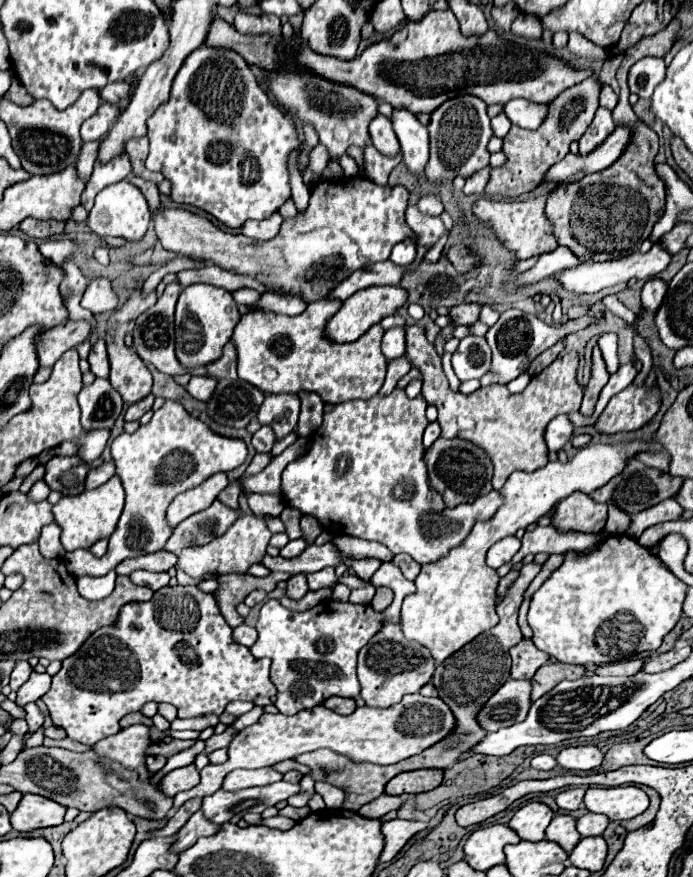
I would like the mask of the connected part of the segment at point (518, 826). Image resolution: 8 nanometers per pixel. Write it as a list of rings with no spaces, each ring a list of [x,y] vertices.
[[[528,802],[516,810],[508,826],[514,828],[522,840],[536,842],[536,840],[544,840],[544,832],[552,818],[554,812],[544,802]]]

